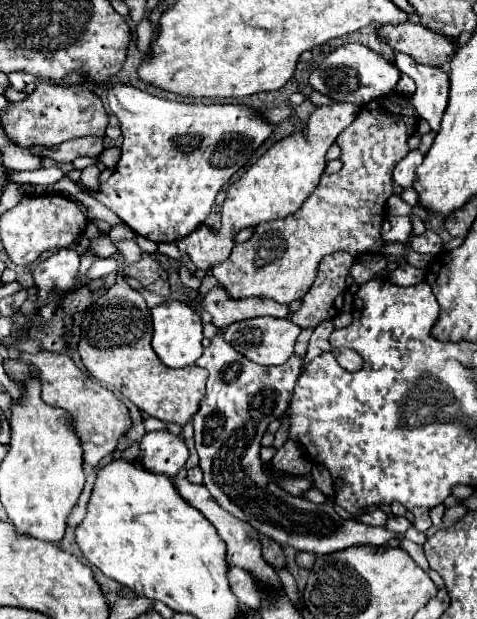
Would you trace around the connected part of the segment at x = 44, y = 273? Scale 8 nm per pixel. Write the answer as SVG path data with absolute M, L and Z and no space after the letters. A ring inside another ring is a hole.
M59 250L33 270L37 288L37 304L43 304L51 292L71 292L77 286L79 254L75 250Z

